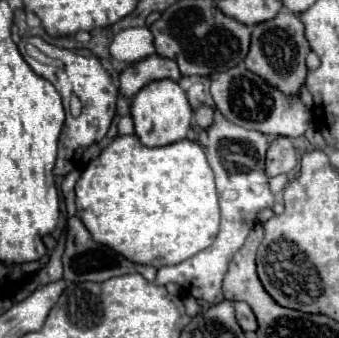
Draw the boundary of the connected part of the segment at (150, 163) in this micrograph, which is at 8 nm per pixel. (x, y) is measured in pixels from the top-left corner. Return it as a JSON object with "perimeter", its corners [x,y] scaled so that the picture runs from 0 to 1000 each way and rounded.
{"perimeter":[[[404,402],[327,417],[310,405],[289,423],[310,444],[263,479],[221,550],[227,639],[274,704],[386,775],[457,793],[528,781],[605,740],[646,686],[652,639],[628,503],[599,438],[569,414],[475,438],[434,438]]]}

